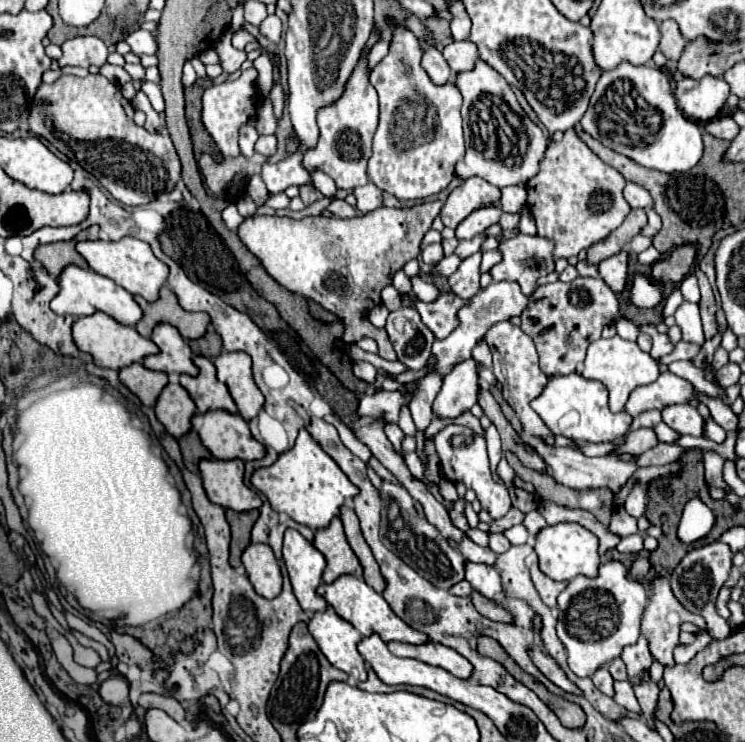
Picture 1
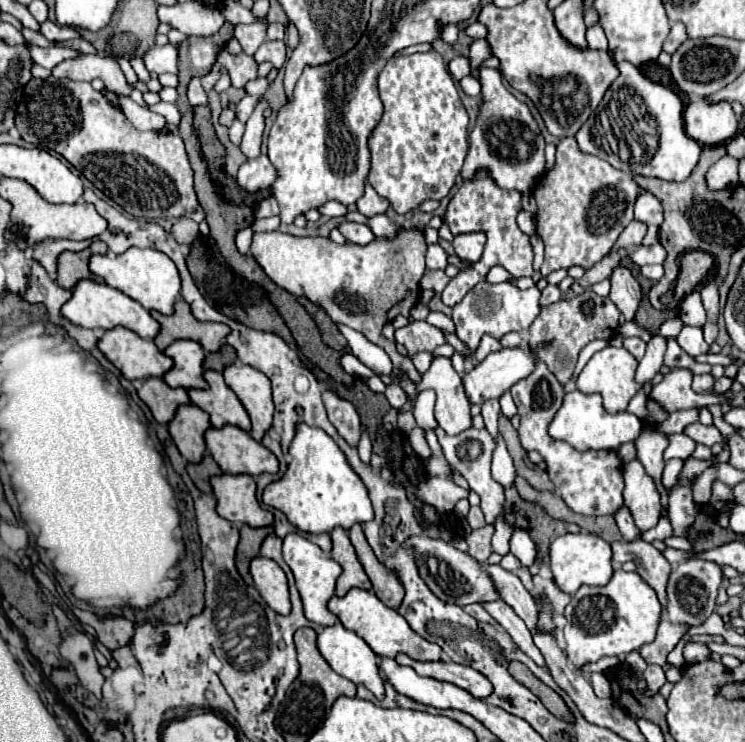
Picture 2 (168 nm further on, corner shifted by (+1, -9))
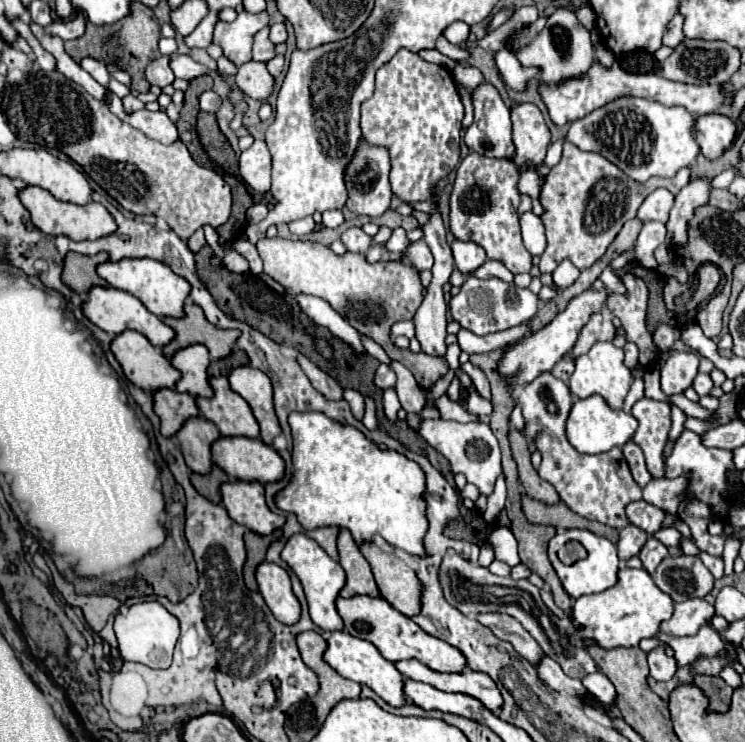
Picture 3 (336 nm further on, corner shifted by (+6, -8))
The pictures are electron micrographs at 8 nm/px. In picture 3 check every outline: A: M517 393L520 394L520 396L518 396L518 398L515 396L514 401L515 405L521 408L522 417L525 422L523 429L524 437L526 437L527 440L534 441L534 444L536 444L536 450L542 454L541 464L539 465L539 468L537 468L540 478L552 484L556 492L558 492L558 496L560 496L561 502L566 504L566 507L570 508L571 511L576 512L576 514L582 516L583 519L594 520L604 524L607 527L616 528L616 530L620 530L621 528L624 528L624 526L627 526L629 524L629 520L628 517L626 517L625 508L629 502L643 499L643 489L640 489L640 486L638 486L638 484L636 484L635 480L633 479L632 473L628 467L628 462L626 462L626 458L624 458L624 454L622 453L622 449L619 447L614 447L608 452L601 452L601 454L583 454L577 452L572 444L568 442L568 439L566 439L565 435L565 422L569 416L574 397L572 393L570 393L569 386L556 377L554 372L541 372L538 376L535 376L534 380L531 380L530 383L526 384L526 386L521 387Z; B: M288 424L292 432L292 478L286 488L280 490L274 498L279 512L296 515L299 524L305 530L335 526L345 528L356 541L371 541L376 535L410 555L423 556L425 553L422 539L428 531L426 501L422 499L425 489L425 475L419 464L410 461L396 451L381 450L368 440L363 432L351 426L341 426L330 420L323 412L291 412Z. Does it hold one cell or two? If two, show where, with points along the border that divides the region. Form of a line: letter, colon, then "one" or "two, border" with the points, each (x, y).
A: one
B: one

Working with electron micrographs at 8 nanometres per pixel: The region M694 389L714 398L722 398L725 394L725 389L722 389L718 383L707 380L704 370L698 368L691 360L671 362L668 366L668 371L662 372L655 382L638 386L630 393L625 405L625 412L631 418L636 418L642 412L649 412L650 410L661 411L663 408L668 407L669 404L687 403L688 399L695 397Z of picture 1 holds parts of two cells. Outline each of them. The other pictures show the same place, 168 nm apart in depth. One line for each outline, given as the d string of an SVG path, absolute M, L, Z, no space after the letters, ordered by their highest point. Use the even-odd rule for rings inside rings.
M691 360L671 362L668 366L668 371L684 377L684 380L693 384L695 390L708 394L708 396L722 398L725 394L725 389L722 389L718 383L707 380L704 370L698 368Z
M671 371L662 372L655 382L634 389L625 405L625 412L636 418L642 412L661 411L669 404L687 403L695 397L694 387L684 377Z

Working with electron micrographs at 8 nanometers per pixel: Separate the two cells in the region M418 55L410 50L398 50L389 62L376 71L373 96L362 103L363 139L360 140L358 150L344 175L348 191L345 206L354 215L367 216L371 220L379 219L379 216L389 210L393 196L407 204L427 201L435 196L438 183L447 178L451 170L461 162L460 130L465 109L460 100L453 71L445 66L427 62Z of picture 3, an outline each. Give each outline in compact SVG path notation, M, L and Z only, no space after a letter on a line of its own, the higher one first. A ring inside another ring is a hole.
M400 49L389 62L383 64L375 74L373 96L361 106L361 131L363 140L370 147L384 147L390 157L389 183L393 196L412 204L435 196L438 183L447 178L461 162L460 143L464 106L453 71L445 66L423 60L419 54Z
M360 140L358 150L354 154L352 162L348 164L344 180L348 191L348 200L345 206L354 215L370 217L371 220L379 219L386 210L389 210L392 192L389 183L391 169L390 157L384 147L370 147L365 140Z

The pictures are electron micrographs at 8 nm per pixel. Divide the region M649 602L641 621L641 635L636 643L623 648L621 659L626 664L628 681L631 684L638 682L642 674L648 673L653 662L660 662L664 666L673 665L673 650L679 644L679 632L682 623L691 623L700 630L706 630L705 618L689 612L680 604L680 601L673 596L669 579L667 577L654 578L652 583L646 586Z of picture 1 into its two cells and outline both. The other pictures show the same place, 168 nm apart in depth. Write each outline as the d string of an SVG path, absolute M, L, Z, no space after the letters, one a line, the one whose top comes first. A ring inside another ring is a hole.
M667 577L654 578L652 583L646 586L649 596L649 602L641 621L641 635L647 640L648 648L652 658L664 666L673 665L673 650L679 644L679 632L682 623L691 623L700 630L706 630L705 618L700 615L689 612L680 604L680 601L673 596L669 579Z
M639 635L636 643L623 648L621 659L626 664L628 681L631 684L638 682L642 674L648 673L653 662L655 662L644 635Z

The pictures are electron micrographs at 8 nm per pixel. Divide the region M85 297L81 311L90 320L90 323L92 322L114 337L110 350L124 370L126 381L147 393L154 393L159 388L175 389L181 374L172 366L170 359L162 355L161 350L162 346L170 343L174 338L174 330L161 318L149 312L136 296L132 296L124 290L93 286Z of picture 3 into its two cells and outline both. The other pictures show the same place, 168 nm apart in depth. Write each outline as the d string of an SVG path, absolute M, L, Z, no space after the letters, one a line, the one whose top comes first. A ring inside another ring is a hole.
M93 286L85 297L85 301L82 302L81 306L83 315L90 320L90 323L92 322L92 324L113 337L121 334L123 330L134 330L145 336L151 344L162 349L162 346L170 343L175 336L175 332L170 326L161 318L149 312L136 296L132 296L132 294L124 292L124 290Z
M127 329L116 335L111 342L110 350L112 350L112 354L118 360L122 370L124 370L126 381L147 393L154 393L159 388L175 389L176 382L181 377L180 372L172 366L170 359L162 355L161 348L151 344L145 336Z

